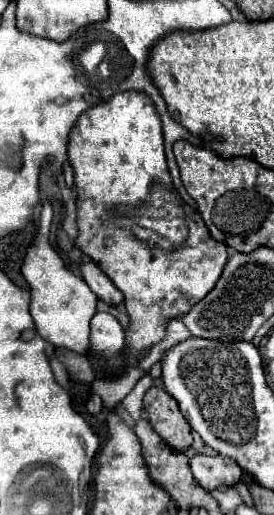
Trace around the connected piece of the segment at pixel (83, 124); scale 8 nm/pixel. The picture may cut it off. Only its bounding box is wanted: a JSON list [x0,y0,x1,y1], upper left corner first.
[68,93,226,367]

